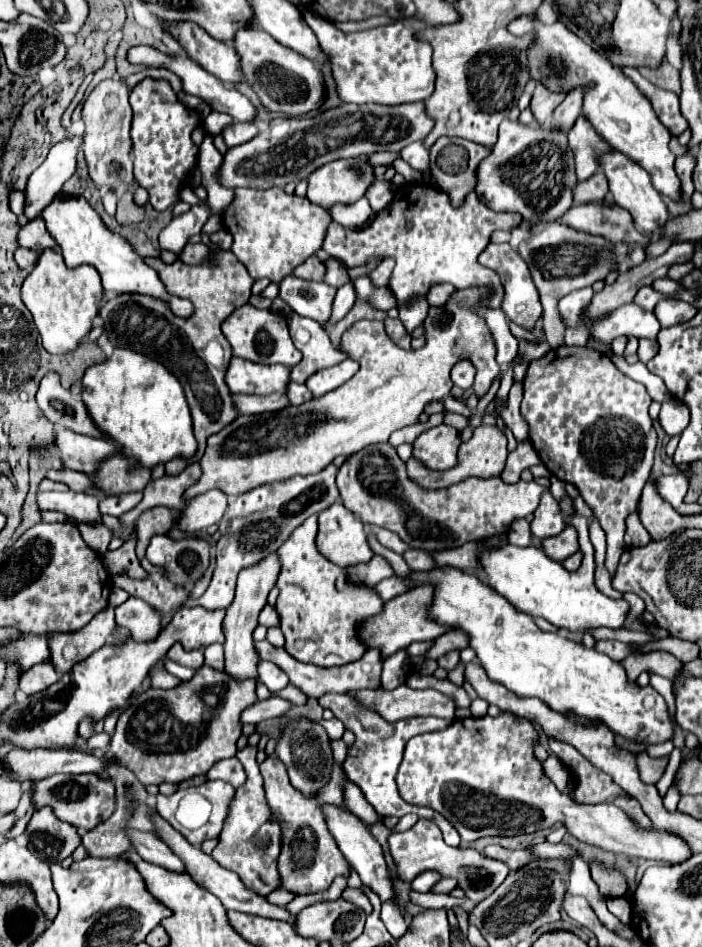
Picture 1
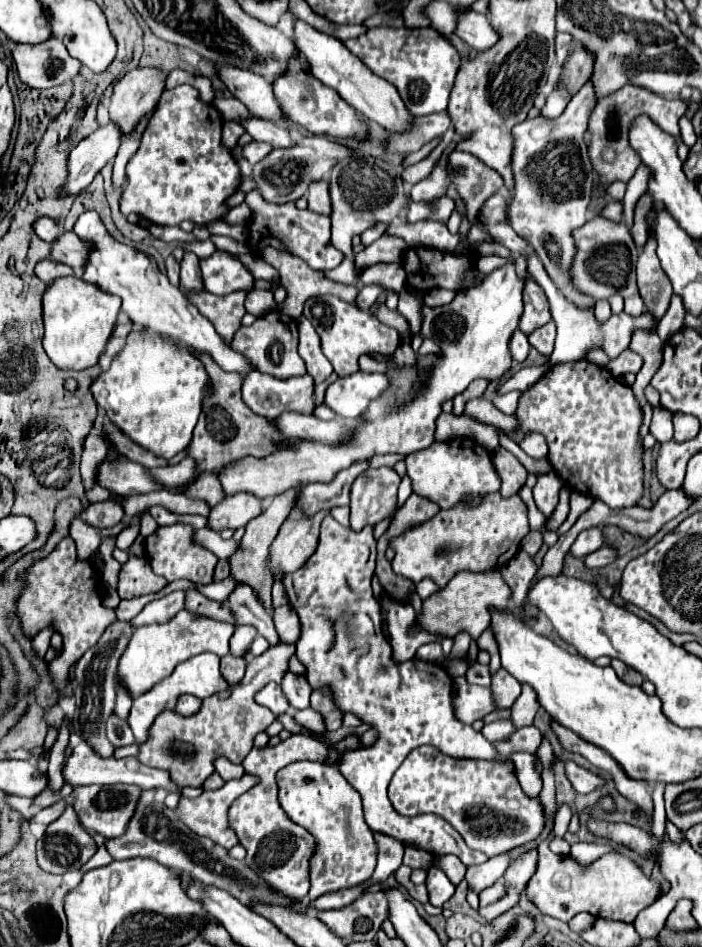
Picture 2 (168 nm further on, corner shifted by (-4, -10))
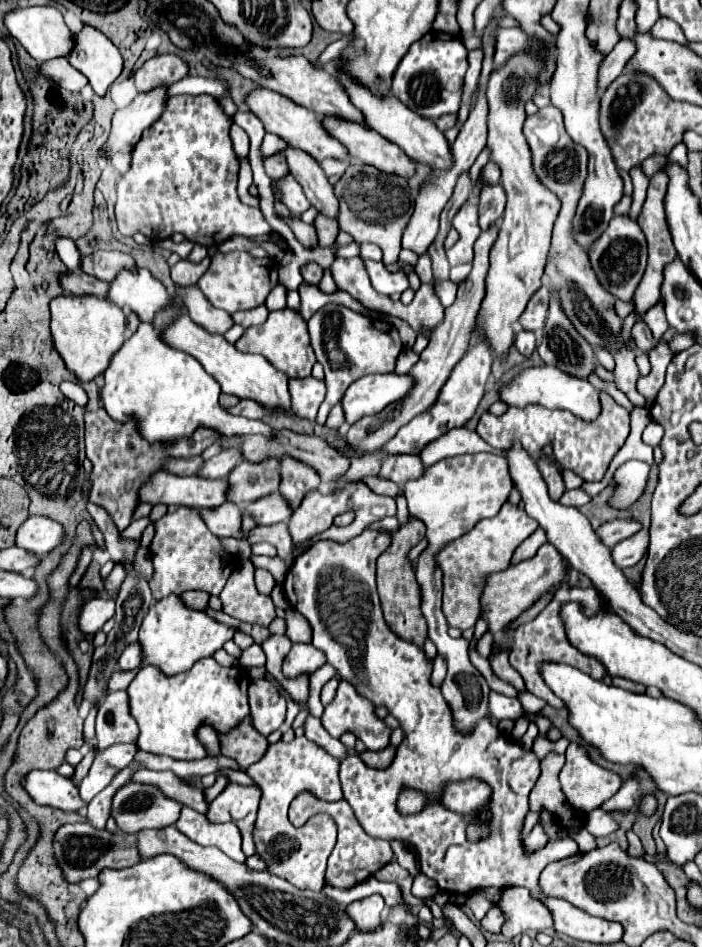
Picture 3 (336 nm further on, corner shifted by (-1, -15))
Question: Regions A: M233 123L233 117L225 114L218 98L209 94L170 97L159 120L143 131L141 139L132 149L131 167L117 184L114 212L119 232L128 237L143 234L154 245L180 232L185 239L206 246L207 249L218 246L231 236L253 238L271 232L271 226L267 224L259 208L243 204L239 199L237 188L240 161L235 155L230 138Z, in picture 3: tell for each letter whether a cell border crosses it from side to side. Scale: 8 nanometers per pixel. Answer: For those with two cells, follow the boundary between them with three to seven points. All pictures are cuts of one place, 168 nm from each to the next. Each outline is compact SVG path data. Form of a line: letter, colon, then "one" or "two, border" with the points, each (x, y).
A: one

